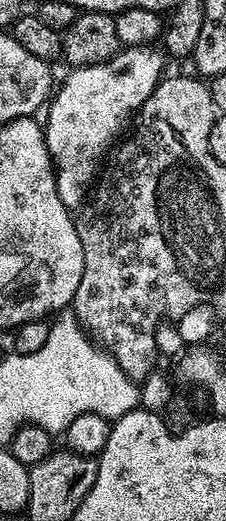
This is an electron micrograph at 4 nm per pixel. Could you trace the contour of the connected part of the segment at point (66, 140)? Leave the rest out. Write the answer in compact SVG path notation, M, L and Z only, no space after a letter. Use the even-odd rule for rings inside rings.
M127 46L100 64L85 66L84 68L71 68L68 71L68 76L63 80L63 85L60 88L58 85L57 91L50 97L49 107L46 109L46 112L48 111L47 120L45 119L47 149L55 169L57 194L63 205L69 210L78 209L88 199L89 189L92 187L105 157L112 151L116 141L120 139L119 131L123 127L126 129L132 123L139 107L147 101L149 94L153 94L153 90L160 80L164 79L164 53L159 48L157 50L151 47Z

